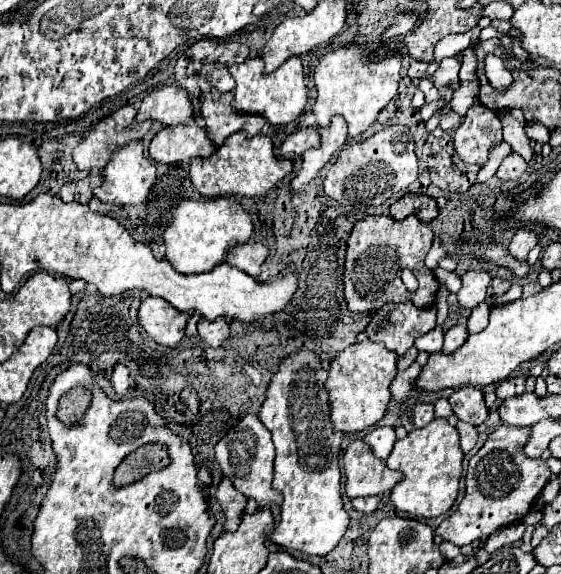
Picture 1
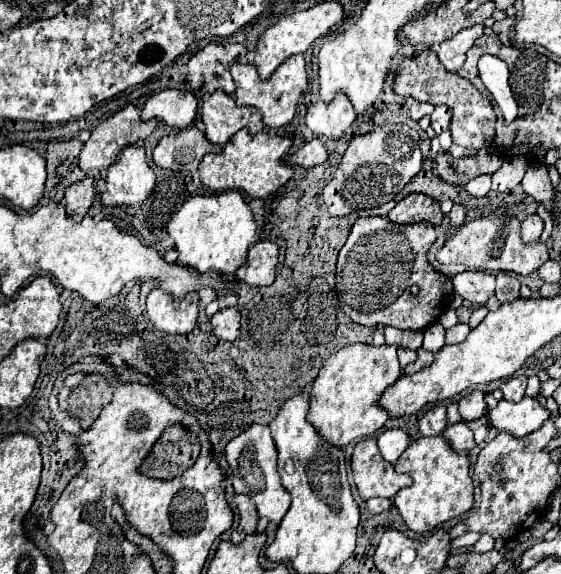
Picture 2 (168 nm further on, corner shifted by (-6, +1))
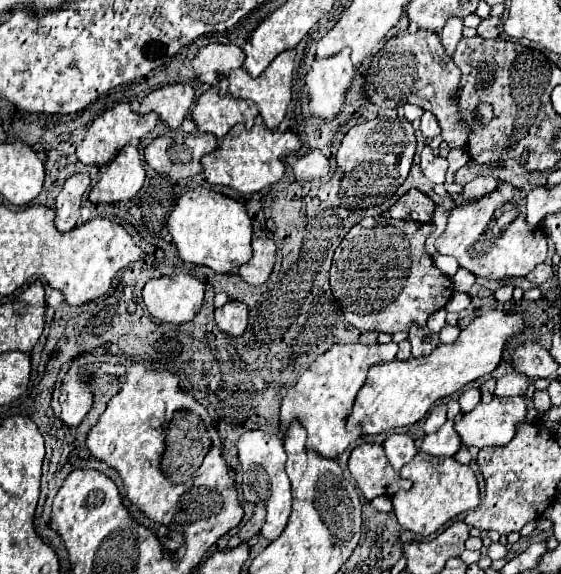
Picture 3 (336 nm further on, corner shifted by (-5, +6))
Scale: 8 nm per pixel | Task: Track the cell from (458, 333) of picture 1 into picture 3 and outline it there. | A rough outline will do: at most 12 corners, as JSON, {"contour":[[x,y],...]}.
{"contour":[[444,325],[440,343],[454,343],[460,333],[458,325]]}

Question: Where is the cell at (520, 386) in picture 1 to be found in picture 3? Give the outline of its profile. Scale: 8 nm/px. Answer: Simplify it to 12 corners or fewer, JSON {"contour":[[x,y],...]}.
{"contour":[[512,373],[498,379],[494,395],[524,395],[528,377]]}

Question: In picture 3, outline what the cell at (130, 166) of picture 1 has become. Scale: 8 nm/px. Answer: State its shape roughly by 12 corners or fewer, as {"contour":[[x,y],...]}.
{"contour":[[136,145],[118,151],[88,199],[116,203],[136,197],[146,171]]}

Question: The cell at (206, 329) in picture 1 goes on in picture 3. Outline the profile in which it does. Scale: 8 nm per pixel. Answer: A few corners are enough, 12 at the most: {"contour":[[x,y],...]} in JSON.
{"contour":[[228,301],[214,311],[214,321],[226,335],[242,335],[248,309]]}

